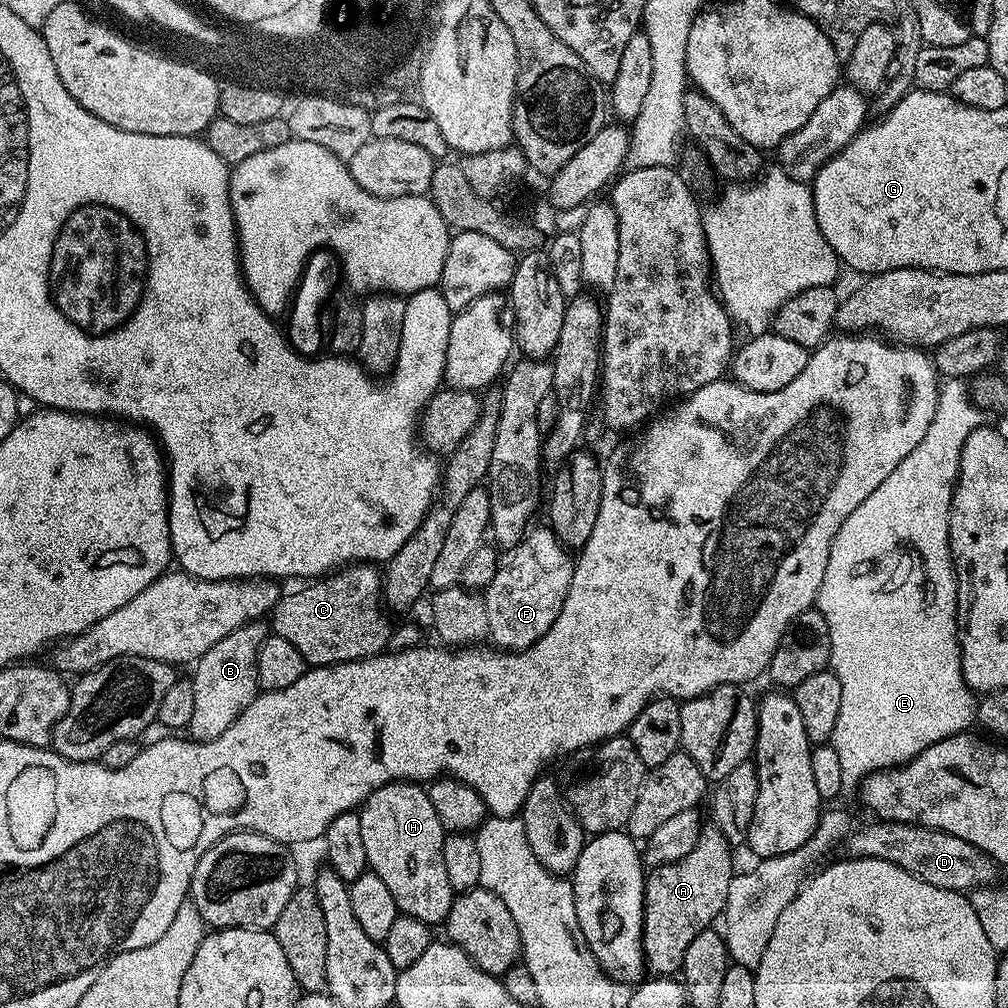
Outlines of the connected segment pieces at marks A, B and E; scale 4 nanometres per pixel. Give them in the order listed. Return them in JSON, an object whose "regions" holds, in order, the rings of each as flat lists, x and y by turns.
{"regions":[[[714,826,701,827,700,837,694,846,694,850,690,850,690,854,686,854,686,858,682,858,677,864,663,864,661,868,652,868,647,873,644,882,644,933,642,934,642,950,644,951,644,963,649,973,655,974,660,978,672,978,677,975,682,966,682,958,686,958,686,949,690,947,690,942,694,942,694,938,698,938,698,934,702,934,702,930,713,927,721,919,722,913,727,906,727,891,730,888,730,882,734,875,732,868,732,852,733,845,728,843,728,839,722,834,722,830,718,830]],[[253,622,235,628,222,642,214,642,202,658,195,661,196,673,190,676,194,686,194,718,190,718,187,731,191,739,198,741,218,738,232,723,250,706,257,696,258,682,258,650,262,642,270,634,267,623]],[[945,379,940,386,934,420,930,422,922,442,910,450,910,454,898,462,894,474,888,475,886,482,882,482,882,486,878,486,878,490,874,490,874,494,870,494,870,498,866,498,866,502,862,502,862,506,846,518,846,522,842,522,830,546,830,558,826,558,826,574,822,574,822,586,816,596,815,607,820,609,822,618,826,618,826,626,830,630,830,668,836,673,838,682,842,682,842,710,838,710,838,726,834,726,830,743,834,750,838,750,845,789,855,789,872,772,909,764,915,756,922,754,922,750,934,746,934,742,956,736,969,727,968,723,973,723,978,704,972,689,966,686,960,665,960,641,956,638,956,572,952,568,952,551,948,545,948,519,952,509,952,491,956,489,956,478,960,475,962,446,969,434,981,427,980,416,981,409,970,399,969,385,963,380]]]}

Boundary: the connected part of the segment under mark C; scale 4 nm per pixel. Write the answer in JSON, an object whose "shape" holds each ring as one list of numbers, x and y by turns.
{"shape":[[357,562,349,564,315,582,308,582,297,592,281,595,270,613,270,628,286,642,291,642,302,654,305,665,321,668,327,664,341,664,351,660,364,660,368,656,379,656,388,647,393,625,388,624,389,613,382,607,382,572,375,563]]}

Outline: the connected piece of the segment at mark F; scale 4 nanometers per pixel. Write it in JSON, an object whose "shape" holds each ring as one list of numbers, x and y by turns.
{"shape":[[533,527,524,539,507,553,508,561,497,570,488,584,488,589,482,592,488,619,488,636,491,643,501,650,522,652,525,648,534,646,550,626,554,626,554,618,562,610,562,602,566,602,566,594,570,590,570,578,574,556,569,549,560,543,551,527]]}

